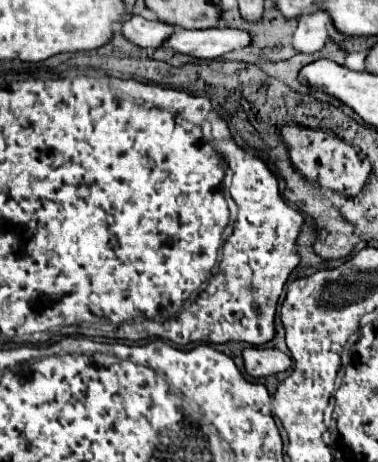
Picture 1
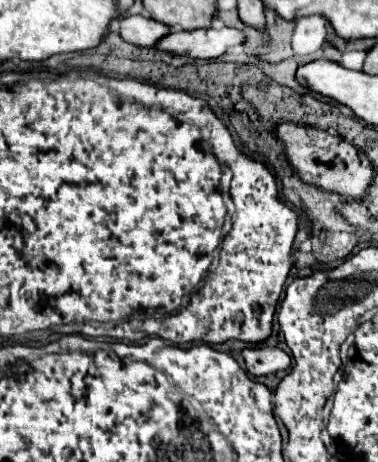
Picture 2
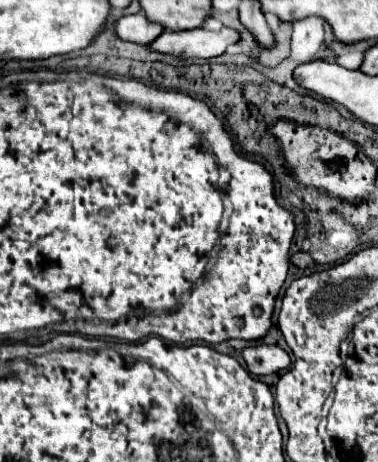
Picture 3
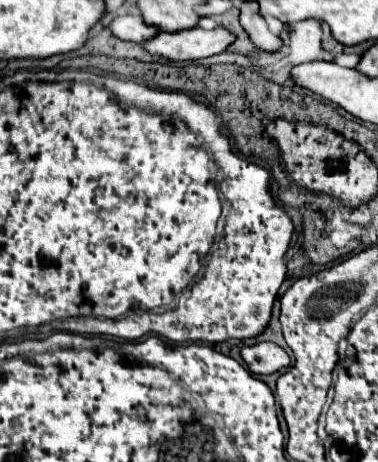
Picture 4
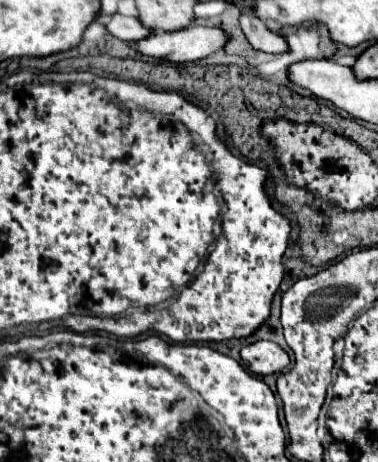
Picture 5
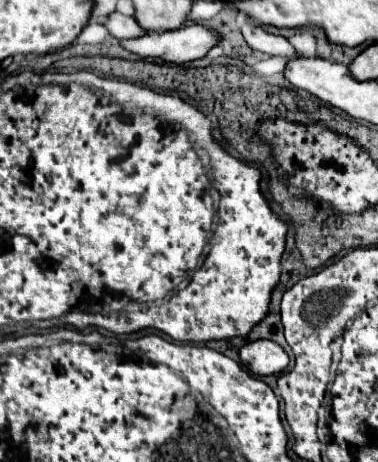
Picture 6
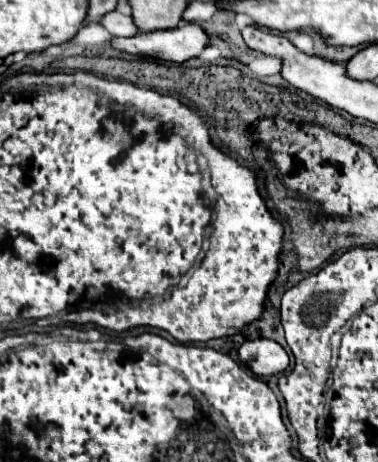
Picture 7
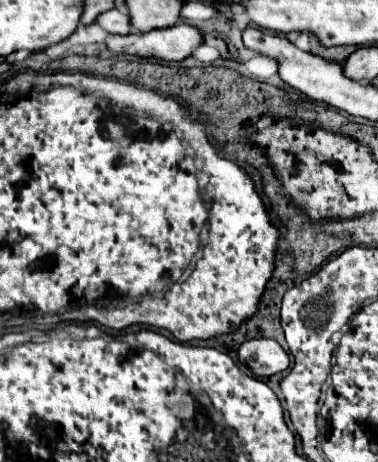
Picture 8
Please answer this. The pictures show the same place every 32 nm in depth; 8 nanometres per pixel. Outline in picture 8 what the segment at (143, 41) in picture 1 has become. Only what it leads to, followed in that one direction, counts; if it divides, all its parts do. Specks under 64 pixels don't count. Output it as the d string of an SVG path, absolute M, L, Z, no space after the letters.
M116 8L104 12L104 14L96 20L96 24L100 24L100 26L102 26L104 30L108 30L110 34L126 36L126 34L132 34L132 32L134 32L134 28L132 28L132 24L130 24L130 18L124 16L124 14L120 14Z

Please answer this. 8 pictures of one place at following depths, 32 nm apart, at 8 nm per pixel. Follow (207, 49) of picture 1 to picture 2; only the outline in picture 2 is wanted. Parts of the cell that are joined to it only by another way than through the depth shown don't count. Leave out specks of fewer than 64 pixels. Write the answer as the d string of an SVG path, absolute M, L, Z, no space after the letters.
M206 28L206 30L180 30L164 36L156 48L172 54L182 54L190 58L218 58L230 48L244 44L246 36L236 28Z

